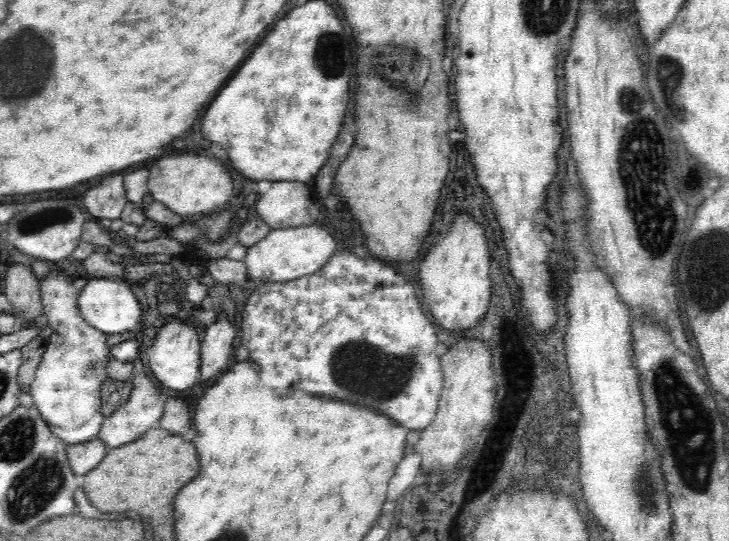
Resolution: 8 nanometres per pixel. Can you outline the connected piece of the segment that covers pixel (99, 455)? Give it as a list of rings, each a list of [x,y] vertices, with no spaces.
[[[98,437],[85,443],[67,445],[66,454],[70,468],[79,479],[102,462],[109,448]]]

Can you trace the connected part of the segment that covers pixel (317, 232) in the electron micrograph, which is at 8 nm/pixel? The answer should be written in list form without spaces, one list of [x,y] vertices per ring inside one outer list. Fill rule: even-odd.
[[[316,224],[299,228],[272,229],[260,242],[247,248],[244,258],[247,277],[253,284],[296,280],[322,269],[337,248],[334,237]]]

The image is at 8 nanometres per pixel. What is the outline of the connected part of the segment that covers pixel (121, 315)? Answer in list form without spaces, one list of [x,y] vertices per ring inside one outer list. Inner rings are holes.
[[[97,276],[89,279],[83,289],[78,292],[76,308],[77,316],[80,316],[85,324],[107,335],[130,332],[140,324],[144,314],[130,284]]]

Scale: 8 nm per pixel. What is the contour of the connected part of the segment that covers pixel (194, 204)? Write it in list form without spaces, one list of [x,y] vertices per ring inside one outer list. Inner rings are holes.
[[[176,156],[176,158],[162,158],[154,162],[150,166],[147,188],[153,200],[162,202],[182,218],[196,214],[205,216],[218,209],[218,206],[226,204],[234,192],[234,184],[226,168],[206,156]]]

